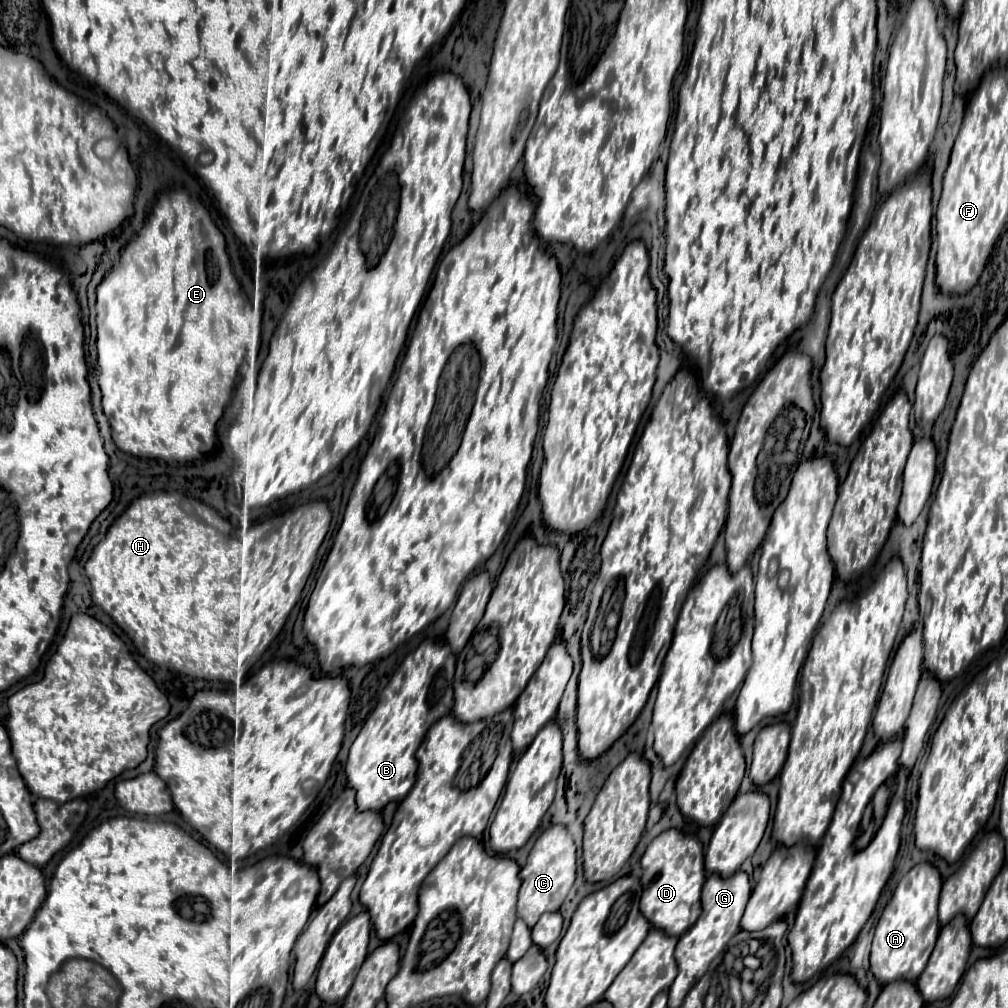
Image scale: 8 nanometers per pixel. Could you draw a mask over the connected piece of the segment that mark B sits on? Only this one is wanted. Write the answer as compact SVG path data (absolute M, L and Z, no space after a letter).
M425 641L403 660L383 690L383 698L379 699L375 710L365 720L359 736L349 748L347 758L347 782L353 790L357 790L357 808L359 810L383 810L383 806L391 800L403 800L407 792L413 788L417 774L417 746L425 736L425 730L437 718L451 712L453 706L453 674L455 674L455 656L445 642Z

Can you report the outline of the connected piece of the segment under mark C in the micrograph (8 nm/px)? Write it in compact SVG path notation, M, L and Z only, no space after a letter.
M553 824L537 838L527 856L527 864L519 872L519 878L521 888L517 900L517 916L523 918L531 928L535 926L541 914L559 910L559 906L563 904L567 892L575 882L575 844L567 826Z

